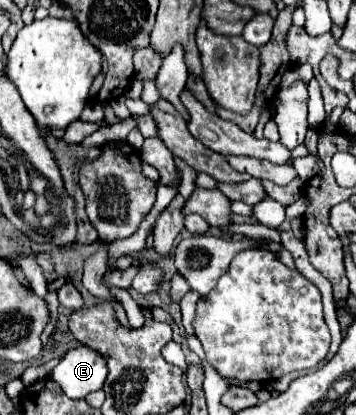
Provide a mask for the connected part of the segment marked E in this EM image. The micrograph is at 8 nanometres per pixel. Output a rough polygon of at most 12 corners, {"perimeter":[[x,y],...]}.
{"perimeter":[[78,346],[50,378],[68,398],[102,388],[106,358]]}

